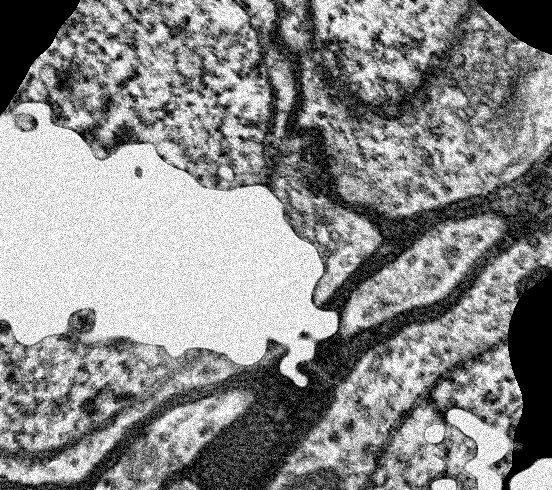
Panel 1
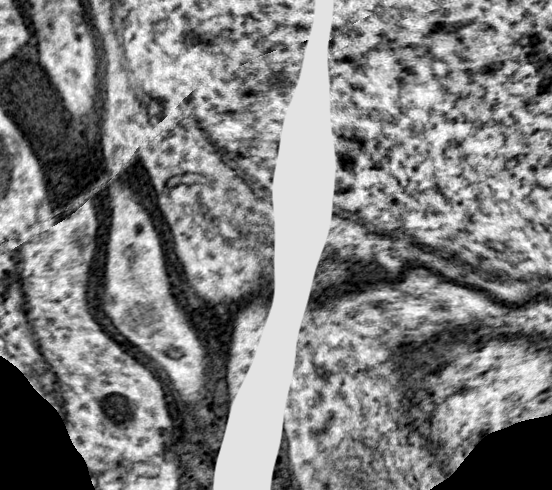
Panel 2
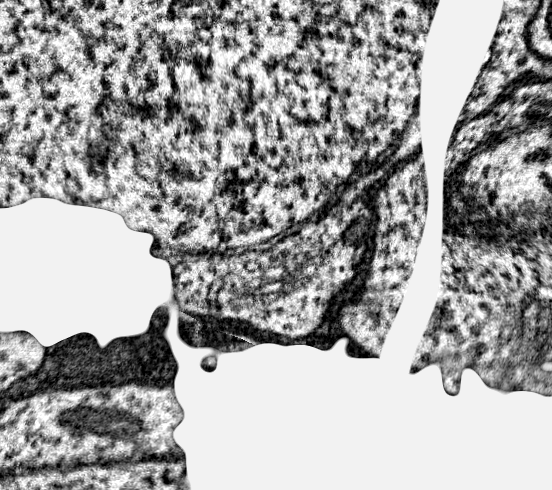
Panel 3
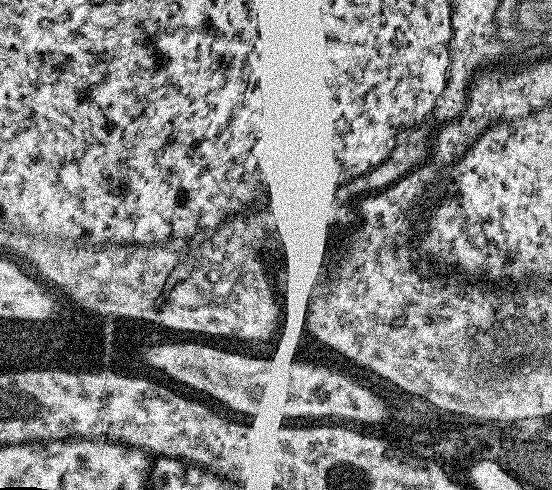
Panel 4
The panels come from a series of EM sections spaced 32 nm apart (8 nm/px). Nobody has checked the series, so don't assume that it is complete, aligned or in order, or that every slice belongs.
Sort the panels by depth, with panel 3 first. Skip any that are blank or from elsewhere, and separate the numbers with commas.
3, 2, 4, 1

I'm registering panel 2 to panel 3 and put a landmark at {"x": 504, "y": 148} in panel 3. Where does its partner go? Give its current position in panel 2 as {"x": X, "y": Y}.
{"x": 523, "y": 365}

